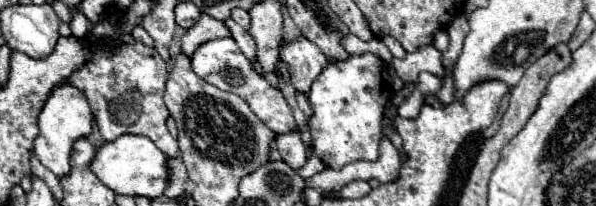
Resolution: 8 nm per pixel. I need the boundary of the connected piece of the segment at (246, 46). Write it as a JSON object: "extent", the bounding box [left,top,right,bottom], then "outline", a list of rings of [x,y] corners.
{"extent":[226,20,256,60],"outline":[[[226,20],[230,32],[232,32],[232,38],[236,40],[236,44],[240,46],[240,50],[244,52],[244,56],[248,56],[248,60],[256,60],[256,42],[254,38],[248,34],[248,30],[244,30],[240,24],[236,24],[234,20]]]}

